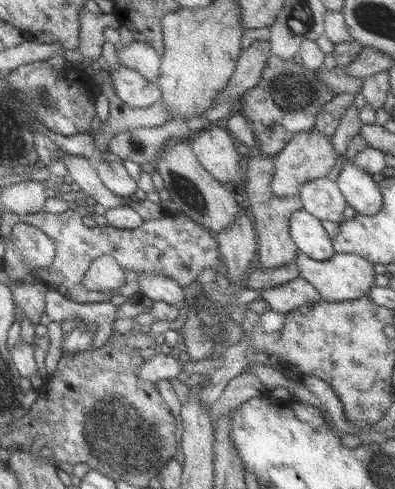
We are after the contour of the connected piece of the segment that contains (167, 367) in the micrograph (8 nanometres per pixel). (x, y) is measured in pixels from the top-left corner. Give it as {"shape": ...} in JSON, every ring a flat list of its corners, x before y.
{"shape":[[158,352,152,358,145,360,136,373,138,377,143,377,153,384,160,380,171,380,171,378,183,379,185,377,181,367,183,362,183,359]]}

